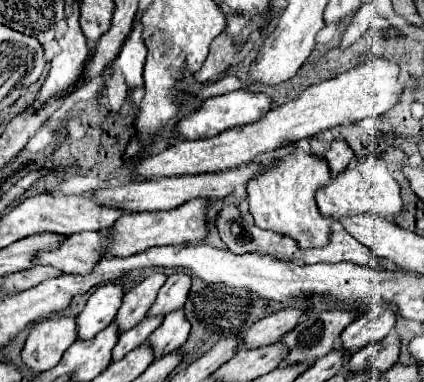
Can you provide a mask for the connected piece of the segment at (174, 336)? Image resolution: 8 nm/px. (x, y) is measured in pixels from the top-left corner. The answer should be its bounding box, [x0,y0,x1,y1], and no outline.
[147,308,191,358]

